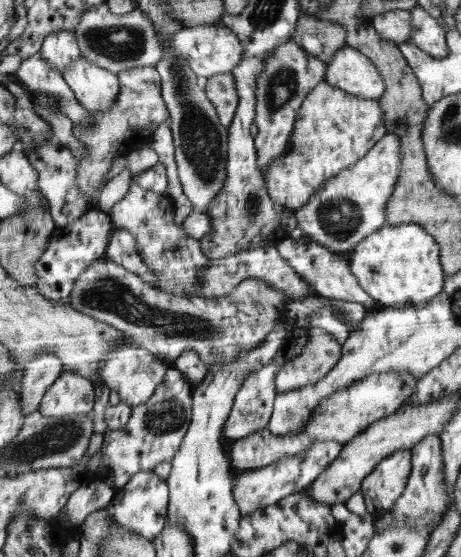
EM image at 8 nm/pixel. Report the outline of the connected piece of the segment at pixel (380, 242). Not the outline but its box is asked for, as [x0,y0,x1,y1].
[349,222,445,308]

